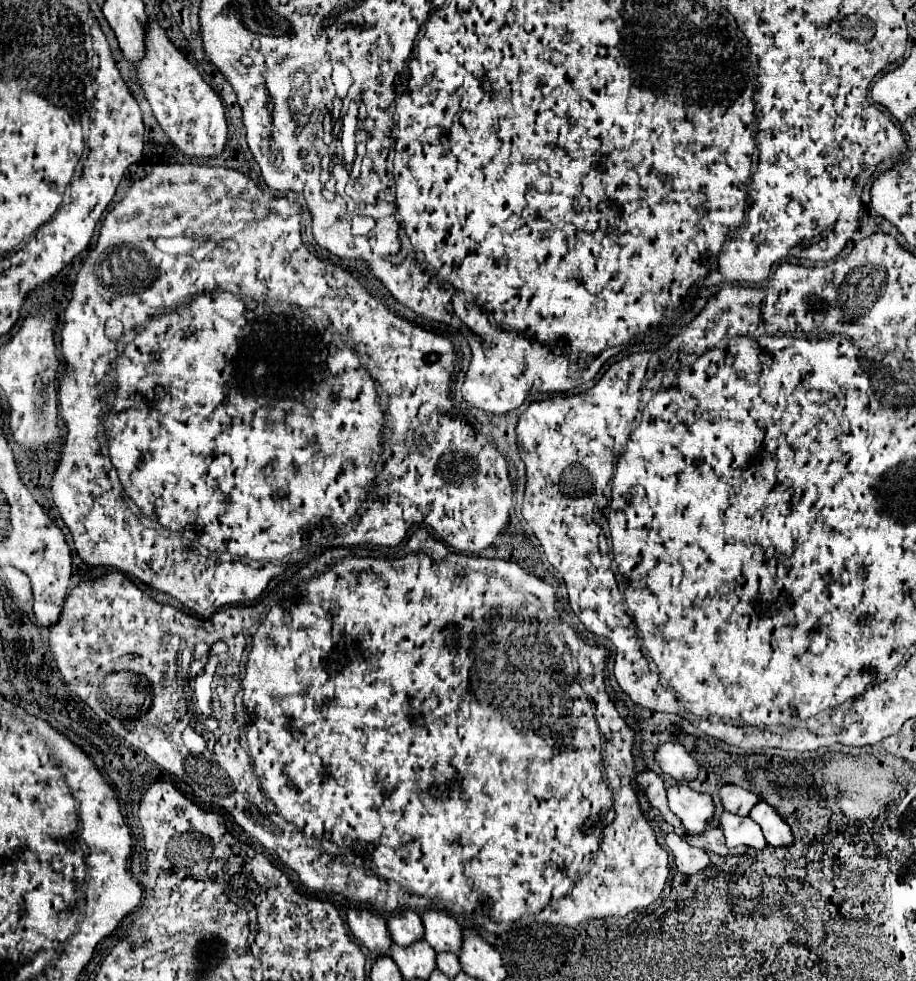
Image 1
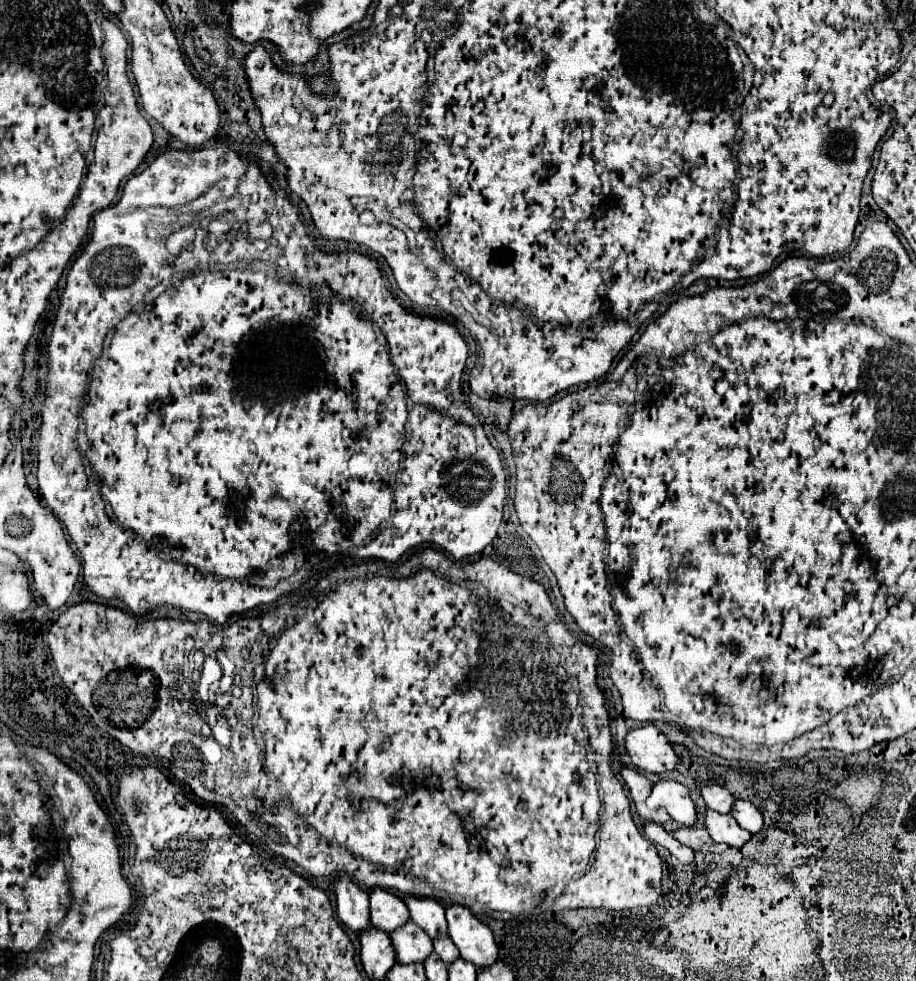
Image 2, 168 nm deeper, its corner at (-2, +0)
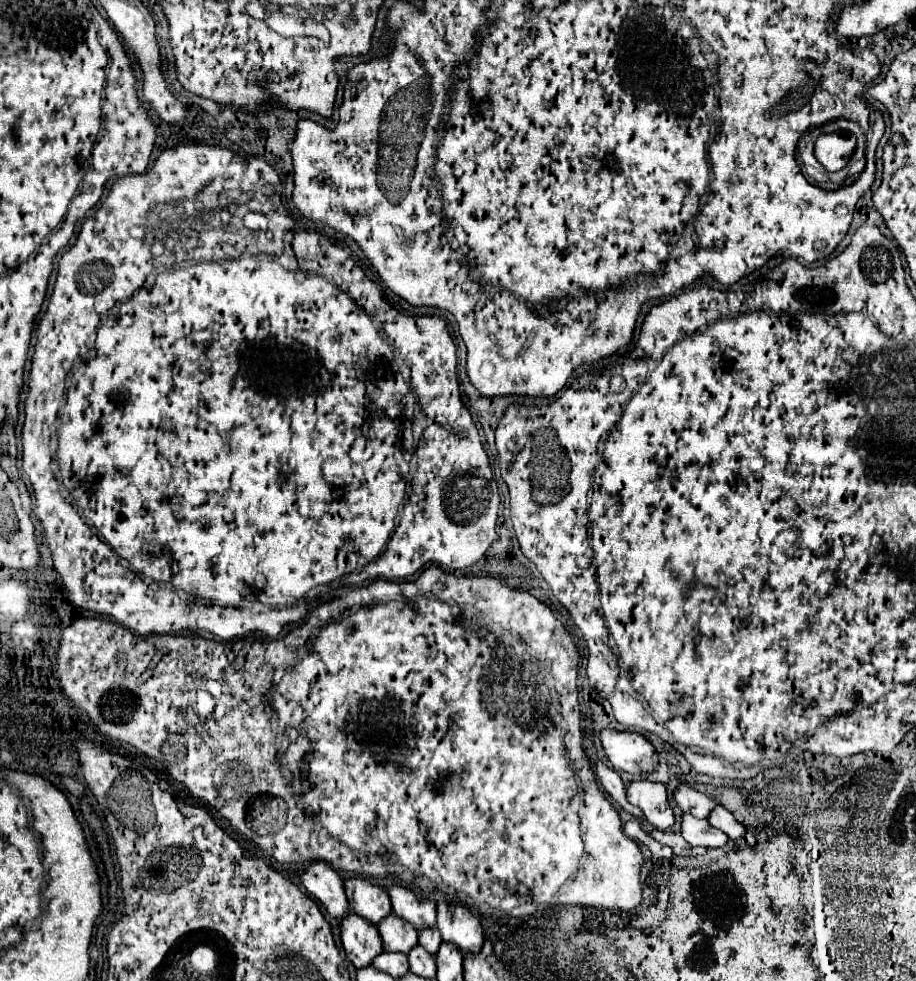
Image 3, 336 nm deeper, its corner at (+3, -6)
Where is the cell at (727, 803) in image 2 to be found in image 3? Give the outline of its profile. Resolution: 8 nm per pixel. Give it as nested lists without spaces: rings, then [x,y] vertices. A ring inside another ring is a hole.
[[[678,785],[672,793],[674,803],[682,809],[682,813],[690,813],[696,819],[706,819],[710,811],[716,807],[716,801],[706,797],[704,793],[688,787],[688,785]]]

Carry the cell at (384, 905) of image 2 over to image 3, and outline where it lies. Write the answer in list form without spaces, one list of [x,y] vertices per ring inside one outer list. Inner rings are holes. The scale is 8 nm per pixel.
[[[360,877],[344,879],[344,891],[348,897],[350,909],[354,913],[366,917],[374,925],[392,913],[390,897],[384,891],[384,887],[374,885],[368,879],[360,879]]]

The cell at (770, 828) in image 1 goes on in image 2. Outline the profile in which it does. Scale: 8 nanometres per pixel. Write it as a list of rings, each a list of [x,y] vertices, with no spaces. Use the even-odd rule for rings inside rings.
[[[743,799],[737,801],[731,811],[731,817],[735,817],[737,823],[749,833],[759,833],[763,829],[763,813],[751,801],[743,801]]]

